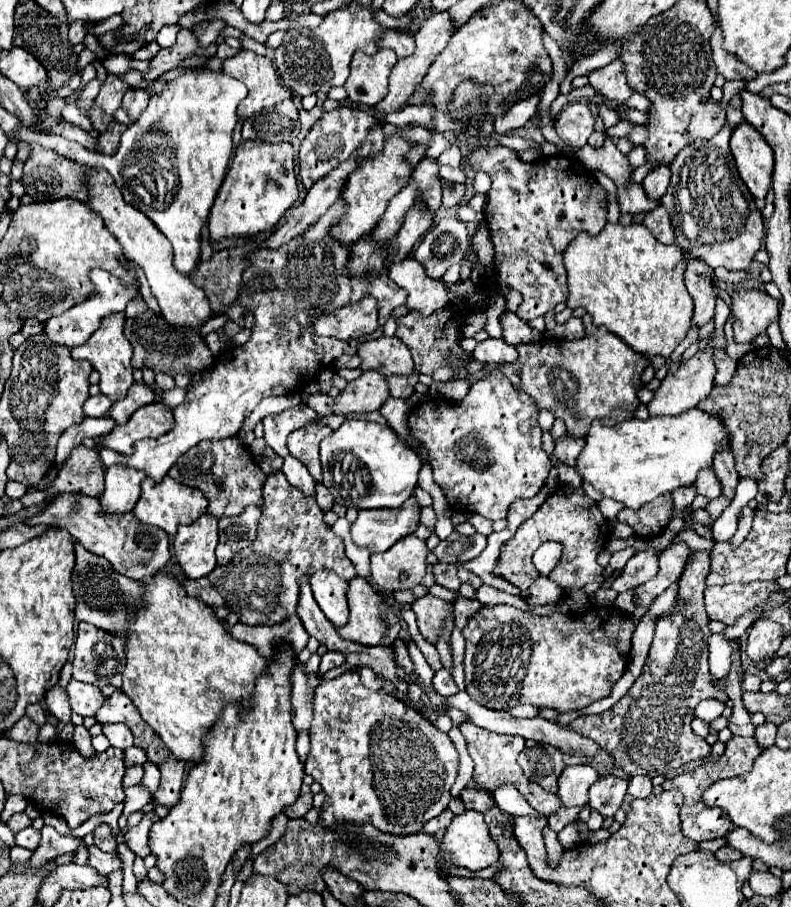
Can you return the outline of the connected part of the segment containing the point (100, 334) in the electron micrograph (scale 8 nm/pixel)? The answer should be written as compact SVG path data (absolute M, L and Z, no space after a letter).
M115 312L107 318L103 318L99 330L83 346L77 346L77 348L71 350L73 358L85 358L93 364L93 368L101 374L101 382L99 382L101 392L107 398L111 398L113 402L127 396L127 390L133 384L133 366L131 366L133 350L131 350L131 342L127 342L127 338L123 334L123 322L125 322L123 312Z

